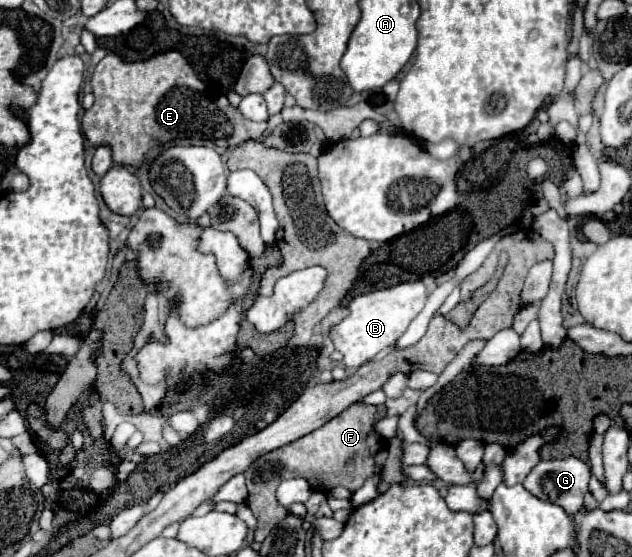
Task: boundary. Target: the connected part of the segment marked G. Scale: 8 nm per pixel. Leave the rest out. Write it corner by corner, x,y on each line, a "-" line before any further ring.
570,456
564,460
538,462
536,468
526,476
524,488
540,500
544,500
546,494
552,504
562,506
570,516
574,516
584,504
588,480
588,464

